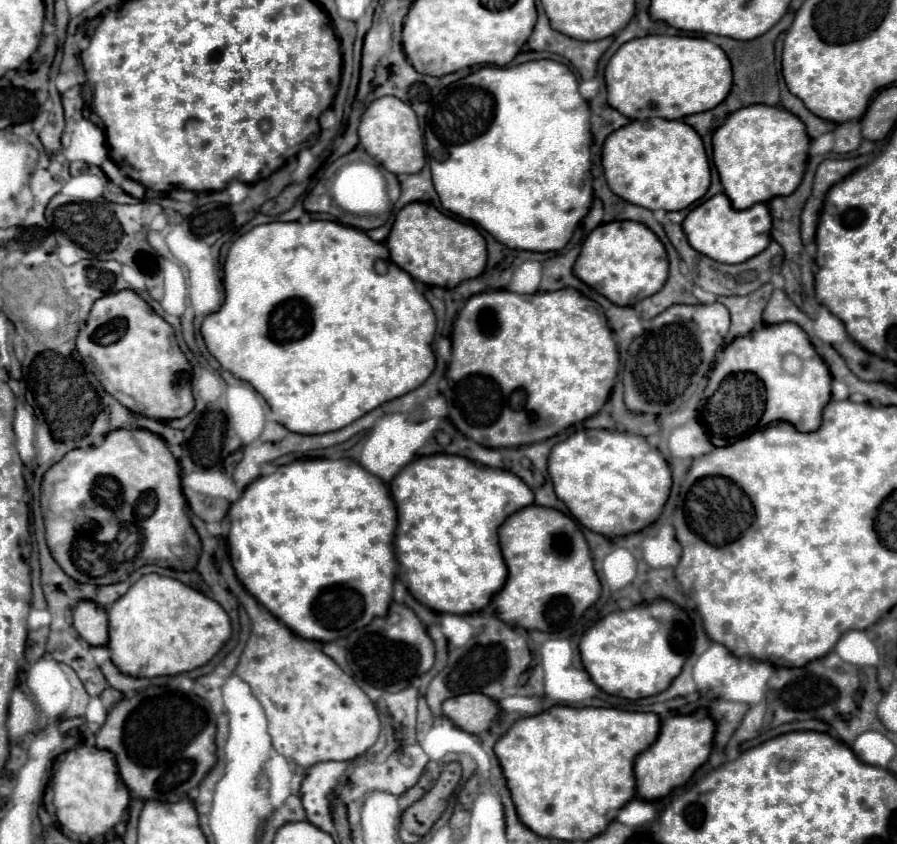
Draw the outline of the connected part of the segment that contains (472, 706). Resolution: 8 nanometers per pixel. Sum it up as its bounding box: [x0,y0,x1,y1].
[442,692,500,734]

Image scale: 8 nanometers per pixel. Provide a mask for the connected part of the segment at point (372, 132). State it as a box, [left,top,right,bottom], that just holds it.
[360,96,426,174]

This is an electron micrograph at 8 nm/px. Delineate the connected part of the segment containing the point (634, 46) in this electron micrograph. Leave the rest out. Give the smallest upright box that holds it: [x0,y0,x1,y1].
[604,34,732,120]

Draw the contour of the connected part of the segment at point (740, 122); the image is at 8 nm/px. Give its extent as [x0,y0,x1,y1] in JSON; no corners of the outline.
[712,104,810,210]

